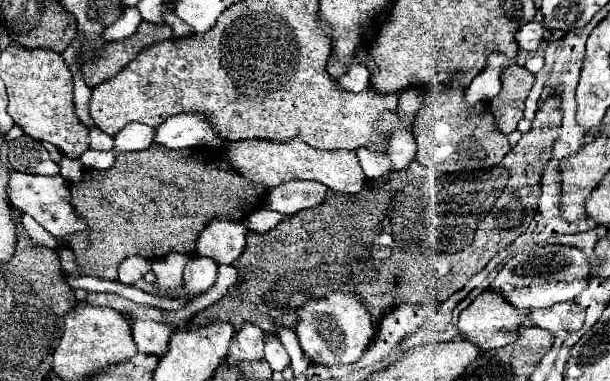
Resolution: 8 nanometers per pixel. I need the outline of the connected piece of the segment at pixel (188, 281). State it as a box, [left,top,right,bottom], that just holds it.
[175,257,217,299]

